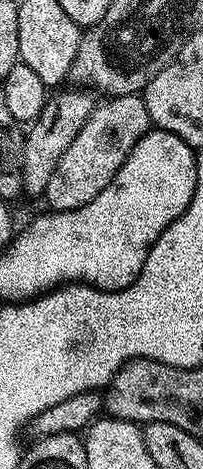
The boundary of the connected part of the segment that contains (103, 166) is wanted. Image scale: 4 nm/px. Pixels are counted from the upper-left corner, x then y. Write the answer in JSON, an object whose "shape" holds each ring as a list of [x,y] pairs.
{"shape":[[[140,94],[119,95],[107,102],[110,103],[94,110],[75,141],[71,141],[63,153],[55,173],[51,173],[51,181],[47,181],[43,199],[53,206],[54,212],[76,212],[95,201],[99,193],[107,189],[115,173],[119,173],[131,149],[135,149],[137,142],[151,129],[147,105]]]}

